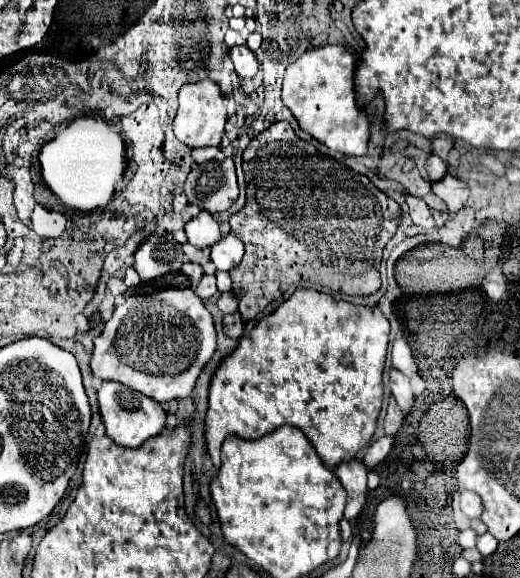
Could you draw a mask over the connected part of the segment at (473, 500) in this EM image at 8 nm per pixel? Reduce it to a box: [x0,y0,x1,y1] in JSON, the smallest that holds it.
[460,490,482,518]

